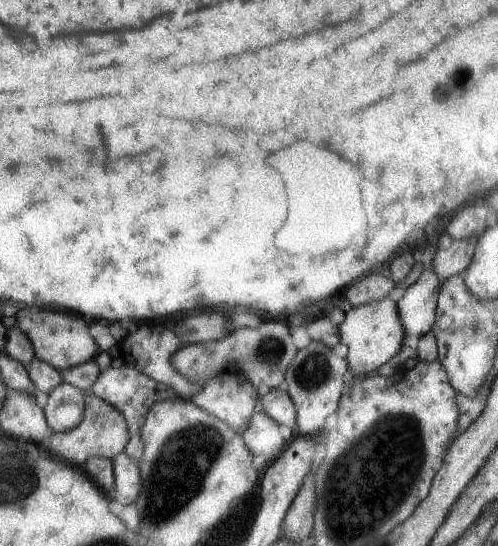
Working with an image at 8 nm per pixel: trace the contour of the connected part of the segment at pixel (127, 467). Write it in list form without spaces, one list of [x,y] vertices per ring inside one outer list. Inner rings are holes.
[[[126,451],[114,459],[114,471],[116,471],[116,487],[108,495],[110,499],[118,501],[120,505],[136,503],[142,493],[142,469],[140,463],[136,463]]]

